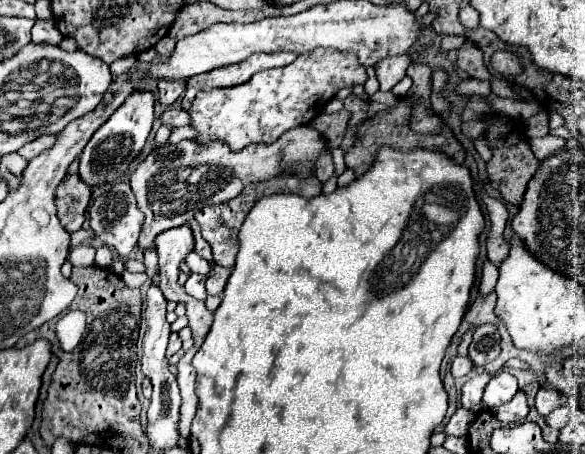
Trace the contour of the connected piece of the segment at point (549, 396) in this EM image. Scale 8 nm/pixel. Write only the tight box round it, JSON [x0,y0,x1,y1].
[535,387,567,417]

